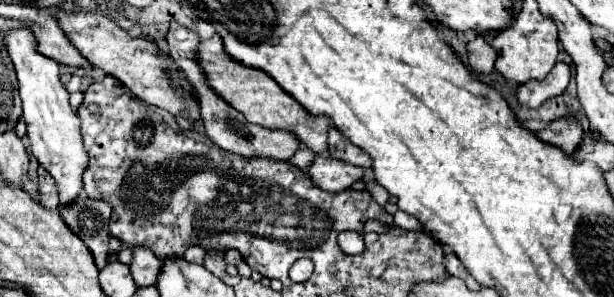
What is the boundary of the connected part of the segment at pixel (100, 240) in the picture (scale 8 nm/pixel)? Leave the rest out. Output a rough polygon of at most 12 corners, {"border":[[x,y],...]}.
{"border":[[78,198],[58,208],[98,268],[108,262],[106,200]]}

